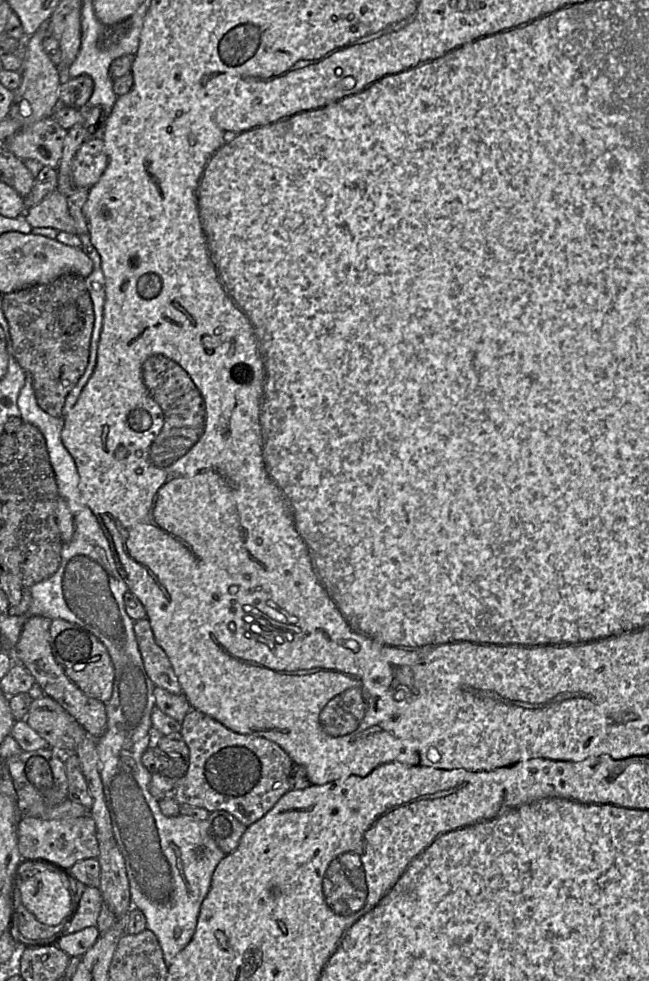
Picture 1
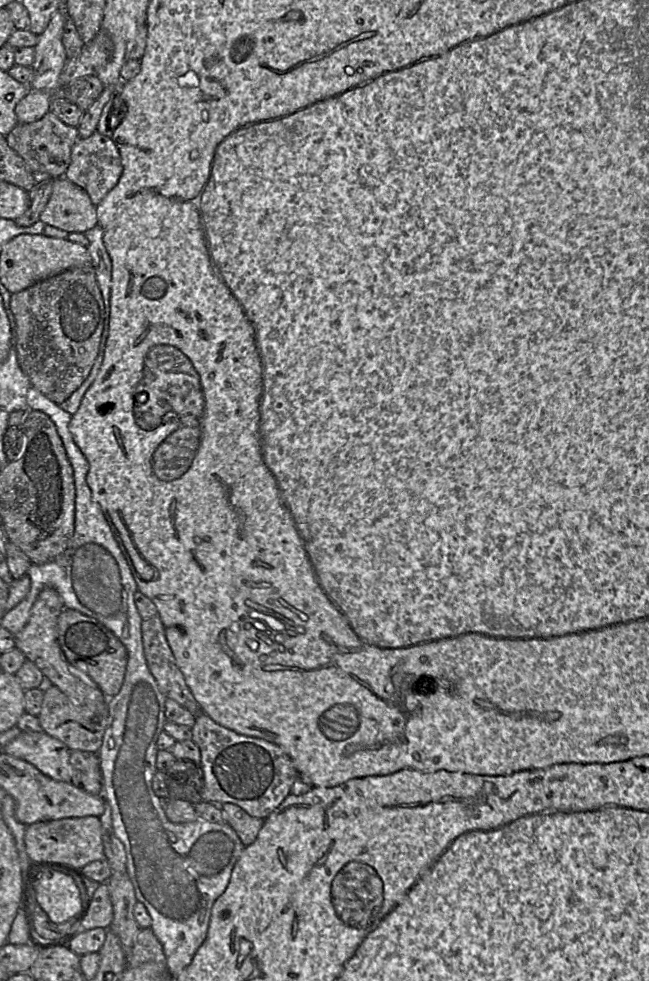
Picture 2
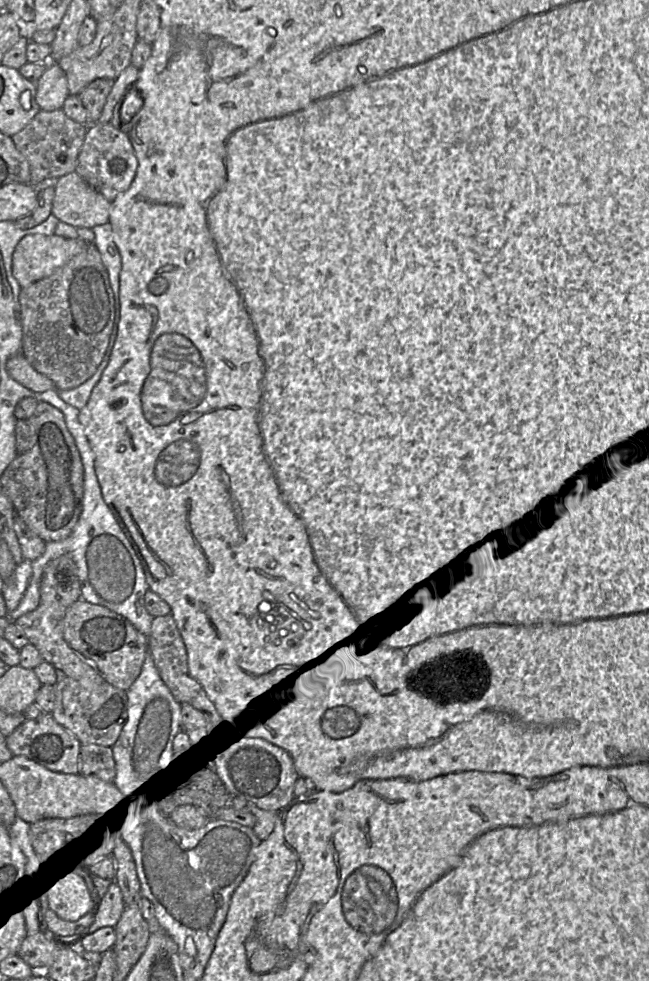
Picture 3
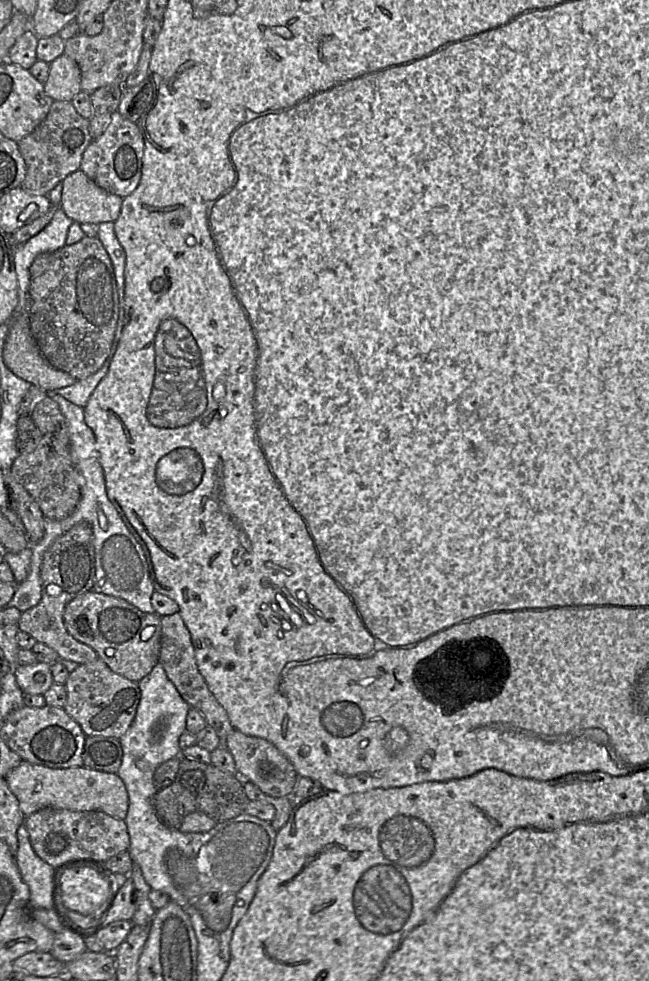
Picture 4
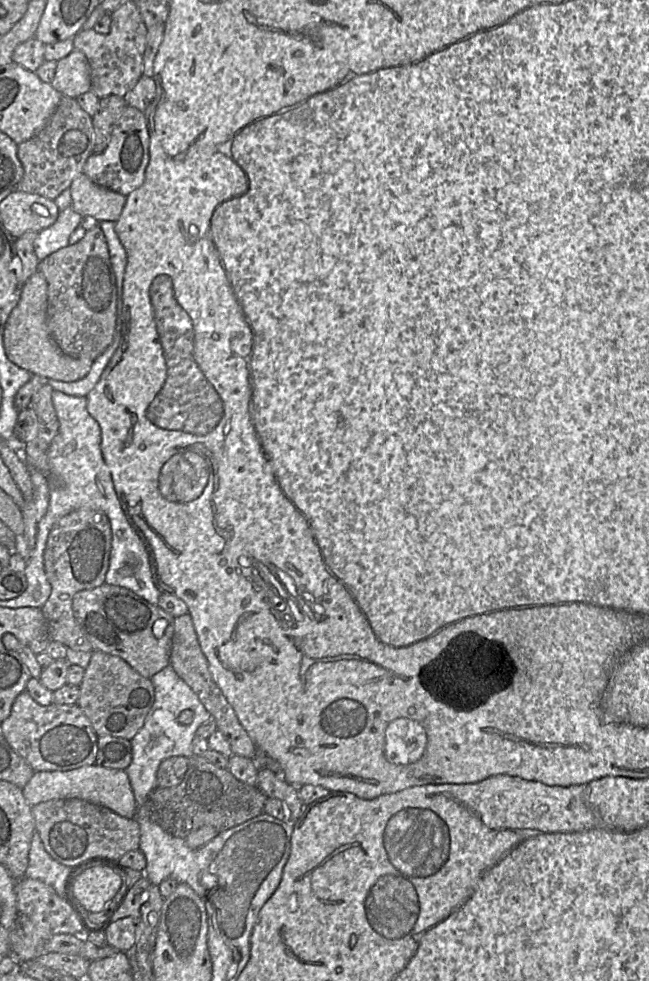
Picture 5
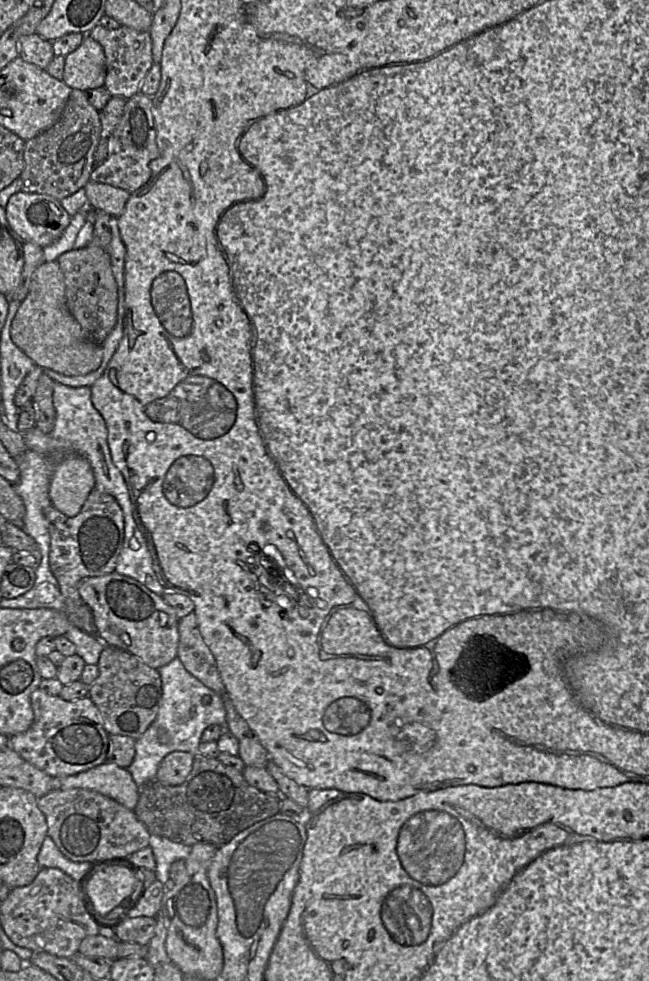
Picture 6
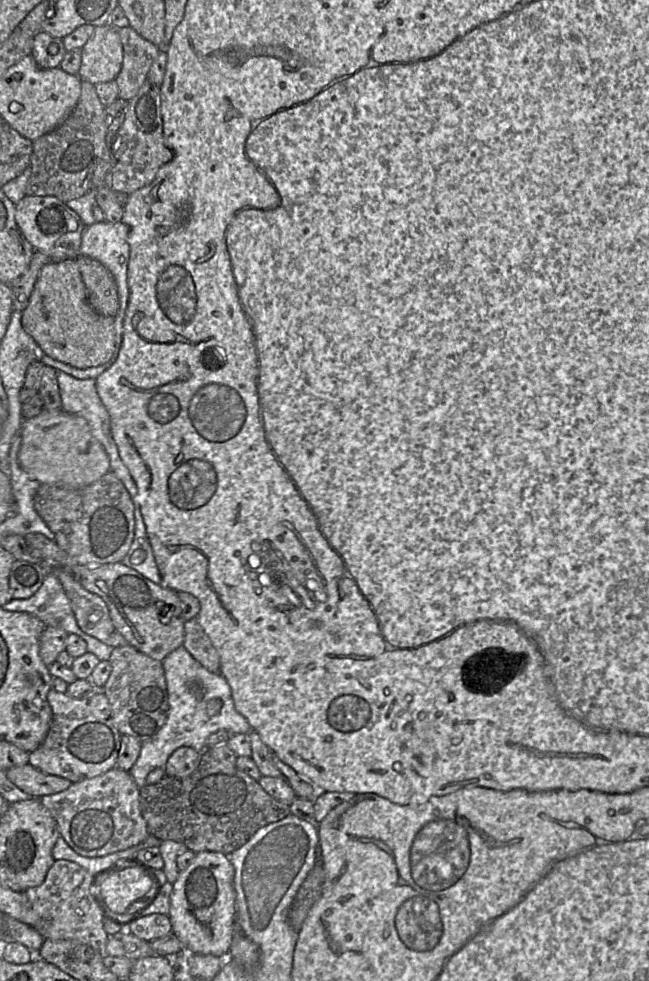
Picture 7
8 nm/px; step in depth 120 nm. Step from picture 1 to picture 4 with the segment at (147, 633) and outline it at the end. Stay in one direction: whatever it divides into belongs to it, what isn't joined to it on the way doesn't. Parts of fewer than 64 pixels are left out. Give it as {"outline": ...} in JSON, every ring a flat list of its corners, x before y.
{"outline":[[179,613,161,617,161,641,159,664,164,668,167,677,175,685,181,697,204,716,207,725,214,729,224,746,227,736,236,730,222,705,210,691,204,677,199,672,191,635]]}

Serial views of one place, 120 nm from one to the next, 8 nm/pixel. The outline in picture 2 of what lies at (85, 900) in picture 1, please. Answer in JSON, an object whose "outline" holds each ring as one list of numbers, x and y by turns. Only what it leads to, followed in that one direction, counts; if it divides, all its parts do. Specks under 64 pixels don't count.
{"outline":[[106,882,99,885,89,899,87,910,75,926,73,934,93,928,110,928,113,920,113,905]]}

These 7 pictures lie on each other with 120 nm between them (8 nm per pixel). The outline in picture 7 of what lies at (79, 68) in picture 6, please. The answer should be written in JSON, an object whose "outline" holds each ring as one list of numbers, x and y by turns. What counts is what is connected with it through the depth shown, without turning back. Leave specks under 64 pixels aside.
{"outline":[[110,24,95,27,81,49,82,58,78,77,92,84,115,80,123,63,123,45,118,32]]}

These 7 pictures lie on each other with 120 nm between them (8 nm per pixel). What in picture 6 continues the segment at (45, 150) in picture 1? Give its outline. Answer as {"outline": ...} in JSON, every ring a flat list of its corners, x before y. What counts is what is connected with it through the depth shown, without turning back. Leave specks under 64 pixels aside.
{"outline":[[72,89,56,123,25,142,24,168,19,178,21,191,52,196,59,201,91,181,94,154,101,133,99,111,89,102,86,91]]}

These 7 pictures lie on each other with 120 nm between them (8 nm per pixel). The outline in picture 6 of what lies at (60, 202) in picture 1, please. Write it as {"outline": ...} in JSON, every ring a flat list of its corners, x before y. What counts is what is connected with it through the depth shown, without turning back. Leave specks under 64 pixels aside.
{"outline":[[89,181,84,187,88,206,95,211,103,211,119,217,125,208,130,193,108,184]]}

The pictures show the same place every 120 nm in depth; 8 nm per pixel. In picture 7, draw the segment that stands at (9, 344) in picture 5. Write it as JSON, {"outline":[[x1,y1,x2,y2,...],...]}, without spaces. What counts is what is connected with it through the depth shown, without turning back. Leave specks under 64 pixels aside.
{"outline":[[65,259,49,260,42,267,28,305,22,311,21,325,45,355,86,369,111,359,115,345,114,320,115,317,102,316,91,307,76,259]]}

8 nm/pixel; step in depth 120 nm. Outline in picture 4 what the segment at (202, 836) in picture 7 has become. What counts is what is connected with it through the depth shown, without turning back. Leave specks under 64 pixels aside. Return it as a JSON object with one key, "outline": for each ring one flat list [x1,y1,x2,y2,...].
{"outline":[[182,758,174,782,158,790,153,798,155,812,168,827,179,829,184,818,193,812,203,812,217,822,224,822,245,814,250,800,244,790,244,780,239,774,231,775,196,760]]}

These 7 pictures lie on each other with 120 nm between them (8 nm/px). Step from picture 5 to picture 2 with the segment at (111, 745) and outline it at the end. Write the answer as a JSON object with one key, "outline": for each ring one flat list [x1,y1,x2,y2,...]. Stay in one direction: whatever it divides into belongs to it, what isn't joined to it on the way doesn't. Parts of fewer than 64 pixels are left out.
{"outline":[[74,750,69,762,72,767,71,783,88,794,100,796,103,779,98,753]]}

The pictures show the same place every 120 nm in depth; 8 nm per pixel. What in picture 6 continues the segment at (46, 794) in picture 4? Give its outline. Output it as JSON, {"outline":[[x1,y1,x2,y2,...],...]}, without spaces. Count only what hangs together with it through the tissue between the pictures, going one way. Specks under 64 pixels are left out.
{"outline":[[104,763,75,775,53,777,52,788,83,788,114,799,133,810,139,798,139,789,131,773,114,763]]}

